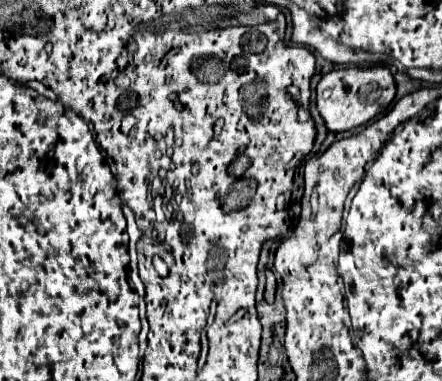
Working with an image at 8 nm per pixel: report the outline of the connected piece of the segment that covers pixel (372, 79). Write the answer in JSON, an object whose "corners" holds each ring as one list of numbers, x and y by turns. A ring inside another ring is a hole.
{"corners":[[352,67,352,69,338,69,326,73,318,87,316,87,316,109,326,123,326,129,332,133,352,131,360,125,366,125,372,117,382,113,382,99,384,93,384,109,396,95,396,85,388,67]]}

